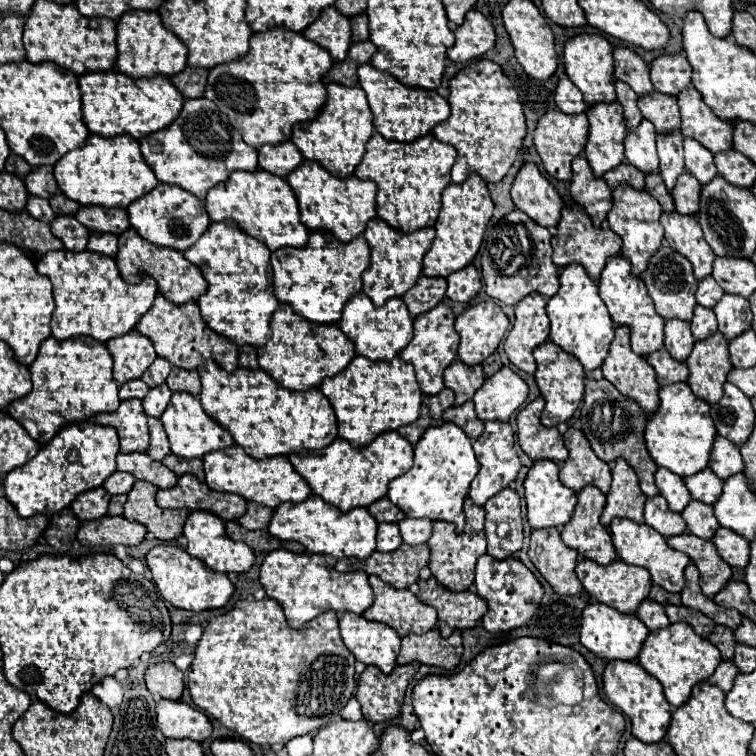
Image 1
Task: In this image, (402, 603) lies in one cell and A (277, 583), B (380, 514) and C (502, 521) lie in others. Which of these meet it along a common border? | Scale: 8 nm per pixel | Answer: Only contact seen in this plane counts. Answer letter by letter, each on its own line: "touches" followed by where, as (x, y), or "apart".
A: touches (373, 594)
B: apart
C: apart

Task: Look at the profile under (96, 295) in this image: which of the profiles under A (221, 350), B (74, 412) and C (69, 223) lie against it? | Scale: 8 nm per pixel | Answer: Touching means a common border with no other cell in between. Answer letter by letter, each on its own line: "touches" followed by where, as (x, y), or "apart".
A: touches (147, 311)
B: touches (78, 336)
C: touches (74, 251)

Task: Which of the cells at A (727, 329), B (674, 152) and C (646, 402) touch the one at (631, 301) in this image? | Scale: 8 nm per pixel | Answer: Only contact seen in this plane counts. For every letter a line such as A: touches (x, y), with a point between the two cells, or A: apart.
A: apart
B: apart
C: touches (629, 341)

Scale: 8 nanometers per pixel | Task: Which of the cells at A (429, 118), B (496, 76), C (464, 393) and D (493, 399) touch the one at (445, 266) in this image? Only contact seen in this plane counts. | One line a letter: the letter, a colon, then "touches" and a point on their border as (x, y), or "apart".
A: apart
B: touches (469, 175)
C: apart
D: apart

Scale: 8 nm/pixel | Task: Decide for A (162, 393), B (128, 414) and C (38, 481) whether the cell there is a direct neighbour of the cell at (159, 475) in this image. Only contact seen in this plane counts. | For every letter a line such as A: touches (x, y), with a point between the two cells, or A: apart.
A: apart
B: touches (132, 452)
C: touches (116, 462)

